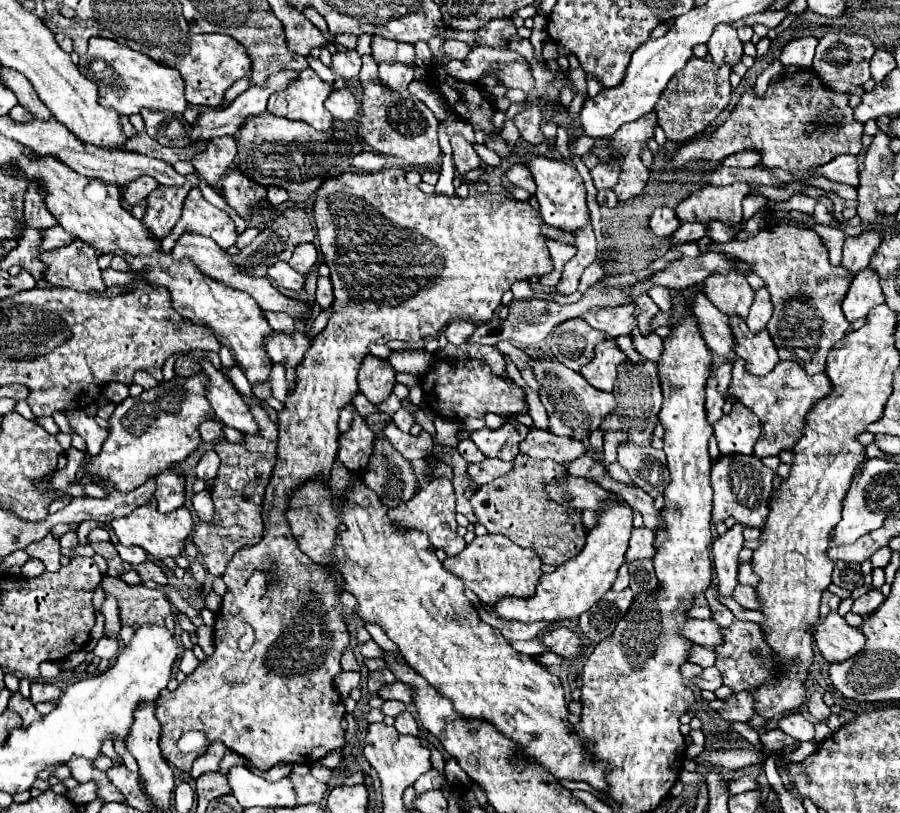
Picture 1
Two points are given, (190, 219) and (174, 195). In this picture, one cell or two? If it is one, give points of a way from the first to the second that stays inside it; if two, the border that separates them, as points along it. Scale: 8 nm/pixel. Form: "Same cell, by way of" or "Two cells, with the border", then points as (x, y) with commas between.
Two cells, with the border (160, 241), (164, 240), (171, 233), (171, 230), (175, 227), (175, 224), (179, 221), (187, 194), (189, 194), (189, 192), (191, 191), (191, 187)

